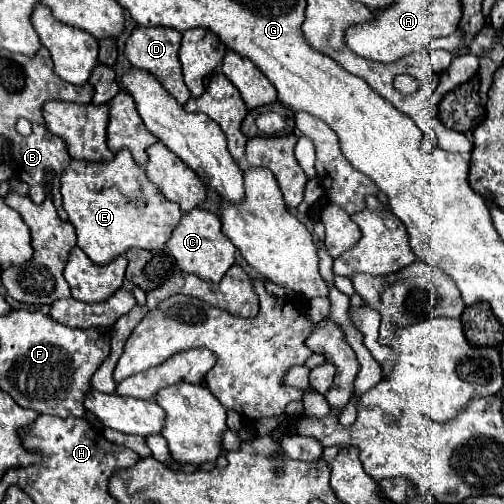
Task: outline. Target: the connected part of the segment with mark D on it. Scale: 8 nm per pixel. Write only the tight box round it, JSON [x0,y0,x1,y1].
[124,25,190,105]

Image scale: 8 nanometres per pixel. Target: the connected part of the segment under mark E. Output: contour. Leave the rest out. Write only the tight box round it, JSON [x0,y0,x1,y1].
[60,149,182,265]

